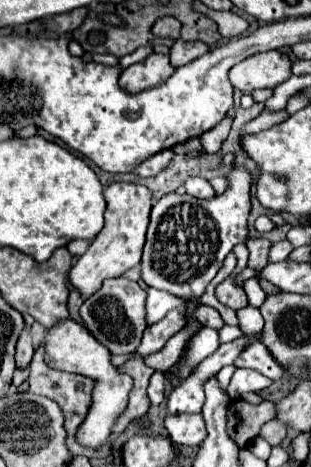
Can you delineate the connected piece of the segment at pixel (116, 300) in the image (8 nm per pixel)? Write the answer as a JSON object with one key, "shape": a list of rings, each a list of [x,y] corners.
{"shape":[[[127,277],[107,279],[103,287],[81,305],[81,319],[85,323],[85,329],[89,329],[89,333],[101,345],[105,345],[111,355],[135,353],[143,337],[143,331],[147,327],[145,289],[137,281],[131,281]]]}

